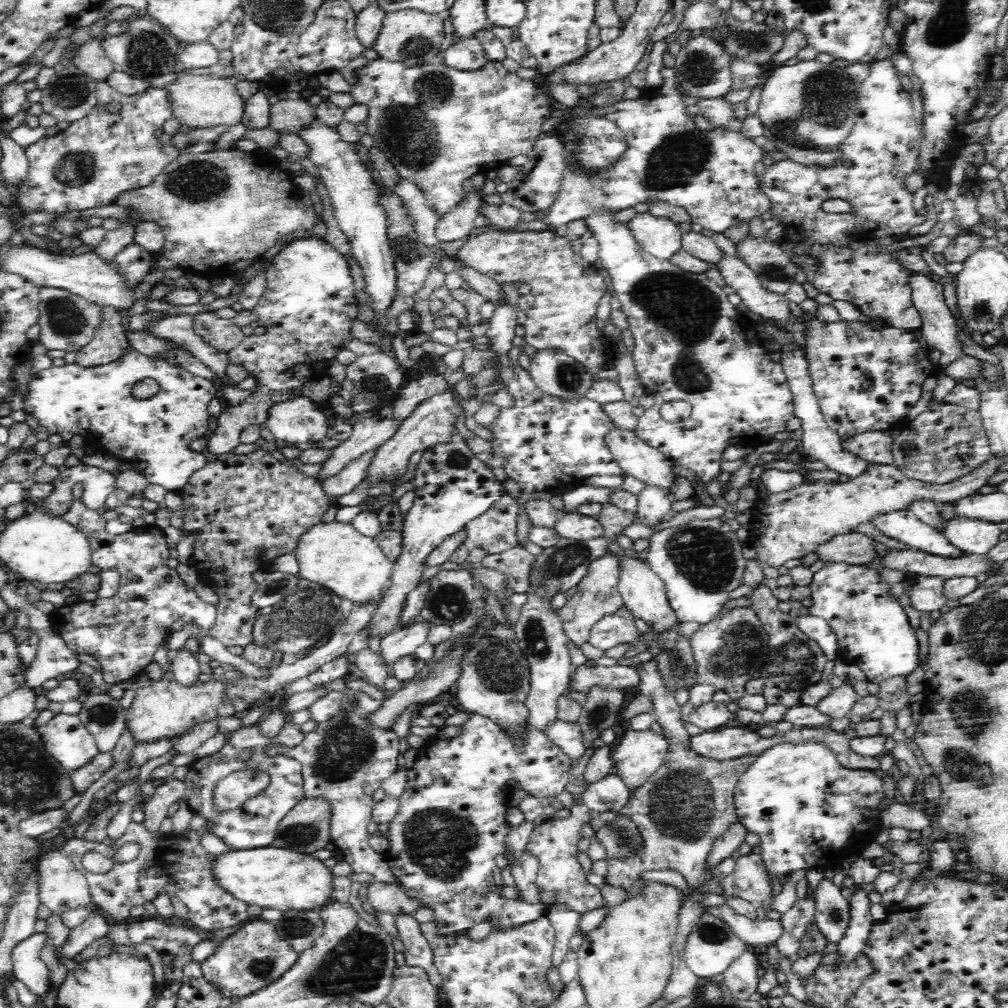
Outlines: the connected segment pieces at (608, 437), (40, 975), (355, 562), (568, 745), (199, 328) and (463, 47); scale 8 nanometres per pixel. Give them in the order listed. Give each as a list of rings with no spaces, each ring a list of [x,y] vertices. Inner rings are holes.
[[[614,424],[608,428],[602,435],[602,442],[623,475],[669,490],[675,478],[669,459],[634,430]]]
[[[45,933],[32,934],[25,942],[20,942],[13,949],[12,960],[15,964],[13,977],[28,985],[32,992],[38,995],[49,994],[51,986],[45,976],[46,967],[39,959],[45,941],[48,939]]]
[[[336,520],[319,521],[308,526],[296,542],[294,555],[298,559],[302,577],[330,588],[353,603],[366,602],[378,594],[394,570],[394,564],[375,539],[360,534],[351,523]]]
[[[563,719],[550,720],[544,728],[544,734],[562,748],[570,758],[578,758],[585,750],[580,739],[580,727],[577,722],[567,722]]]
[[[211,311],[200,313],[196,317],[195,331],[198,336],[209,342],[210,346],[222,352],[232,350],[245,337],[240,328],[230,323],[230,319],[215,317]]]
[[[455,38],[455,43],[450,45],[444,52],[443,63],[456,70],[478,70],[486,64],[484,49],[476,38],[460,40]]]

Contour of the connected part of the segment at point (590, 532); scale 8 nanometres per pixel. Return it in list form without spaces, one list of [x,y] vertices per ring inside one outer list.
[[[570,512],[568,515],[559,518],[553,529],[561,538],[572,538],[574,540],[588,540],[603,534],[603,526],[592,516],[580,512]]]

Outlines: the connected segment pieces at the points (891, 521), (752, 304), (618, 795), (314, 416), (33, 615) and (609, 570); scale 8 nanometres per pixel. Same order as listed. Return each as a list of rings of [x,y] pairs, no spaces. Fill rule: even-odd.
[[[907,508],[880,512],[870,522],[879,534],[906,546],[948,560],[963,560],[974,554],[956,548],[936,526],[924,522]]]
[[[721,251],[716,268],[724,278],[725,290],[729,294],[736,292],[748,310],[764,319],[774,320],[778,328],[787,322],[789,300],[785,296],[768,292],[744,261]]]
[[[609,774],[591,784],[582,797],[590,810],[617,811],[628,804],[630,790],[618,775]]]
[[[303,395],[274,402],[264,423],[276,440],[287,443],[317,443],[330,428],[319,403]]]
[[[33,607],[28,612],[29,628],[36,633],[37,644],[34,660],[28,664],[25,672],[25,684],[33,688],[39,695],[44,682],[58,680],[60,676],[73,676],[80,672],[80,660],[56,633],[48,615]]]
[[[604,555],[591,564],[588,575],[579,584],[579,592],[573,597],[565,599],[559,608],[565,633],[571,638],[576,649],[582,648],[586,642],[589,642],[591,628],[601,618],[607,614],[614,614],[623,605],[621,594],[617,588],[617,576],[616,555]]]

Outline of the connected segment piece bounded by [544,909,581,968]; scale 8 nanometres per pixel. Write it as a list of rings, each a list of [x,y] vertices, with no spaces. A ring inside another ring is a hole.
[[[558,909],[544,915],[551,921],[556,932],[555,949],[551,957],[551,964],[552,967],[559,968],[565,957],[570,953],[568,944],[578,927],[578,920],[581,916],[572,913],[572,910]]]

